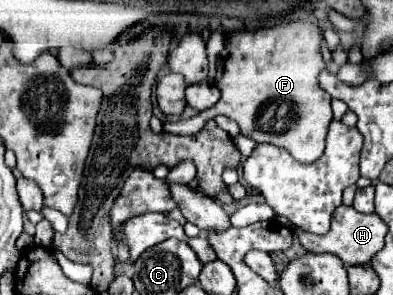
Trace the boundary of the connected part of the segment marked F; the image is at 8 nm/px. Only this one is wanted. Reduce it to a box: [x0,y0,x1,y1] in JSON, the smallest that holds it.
[163,20,333,162]

